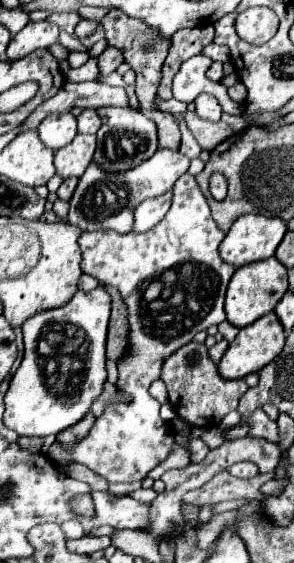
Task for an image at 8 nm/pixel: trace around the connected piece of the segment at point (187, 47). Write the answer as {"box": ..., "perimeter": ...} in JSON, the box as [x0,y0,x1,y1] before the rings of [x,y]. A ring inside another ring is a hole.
{"box":[158,26,214,100],"perimeter":[[[204,26],[204,28],[184,28],[176,32],[176,36],[172,36],[172,46],[162,66],[162,82],[158,86],[158,98],[162,100],[172,98],[172,78],[178,72],[180,64],[190,56],[200,54],[202,48],[212,42],[214,33],[214,26]]]}

